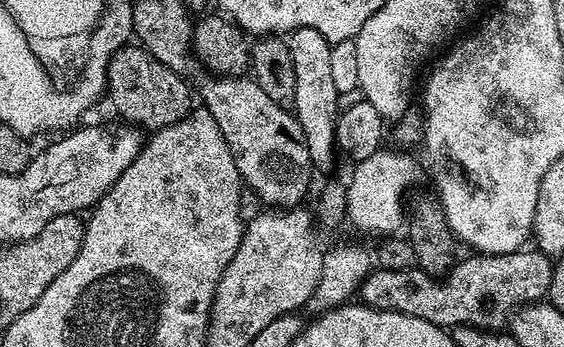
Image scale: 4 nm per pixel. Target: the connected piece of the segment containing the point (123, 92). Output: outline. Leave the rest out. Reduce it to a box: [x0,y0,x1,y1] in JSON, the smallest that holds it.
[105,45,188,132]

